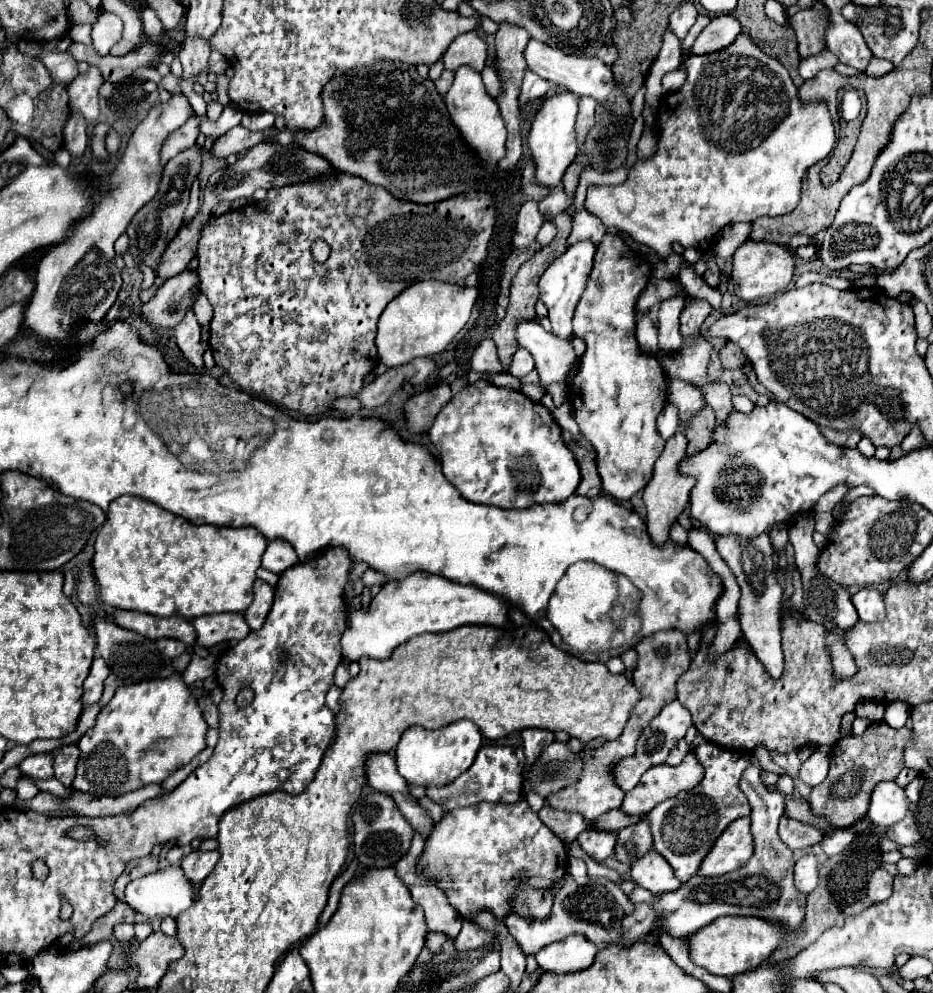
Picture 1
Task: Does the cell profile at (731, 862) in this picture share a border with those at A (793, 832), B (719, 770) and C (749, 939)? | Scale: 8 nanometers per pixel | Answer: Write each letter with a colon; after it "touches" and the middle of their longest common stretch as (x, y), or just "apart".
A: apart
B: touches (716, 839)
C: apart

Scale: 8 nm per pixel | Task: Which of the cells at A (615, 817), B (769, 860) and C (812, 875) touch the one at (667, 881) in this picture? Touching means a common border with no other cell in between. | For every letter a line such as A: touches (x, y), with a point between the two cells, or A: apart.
A: apart
B: touches (669, 891)
C: apart

